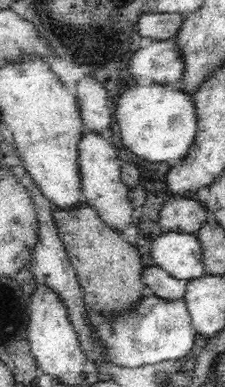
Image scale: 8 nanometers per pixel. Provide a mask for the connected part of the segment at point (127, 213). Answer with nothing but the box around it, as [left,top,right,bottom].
[79,131,138,233]

